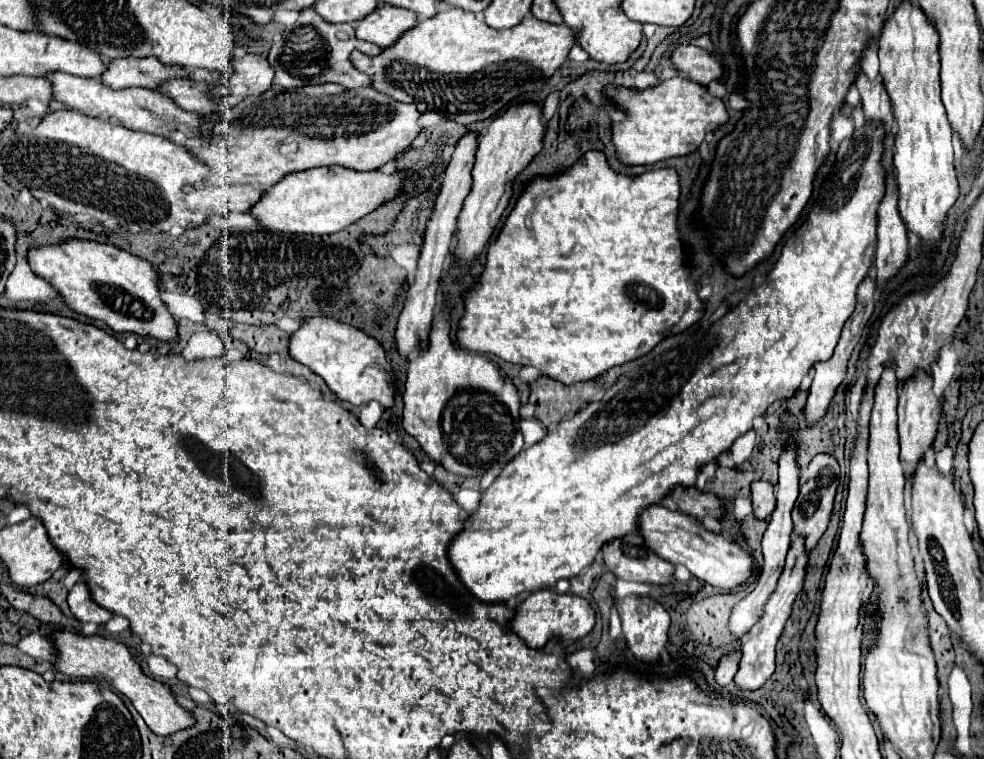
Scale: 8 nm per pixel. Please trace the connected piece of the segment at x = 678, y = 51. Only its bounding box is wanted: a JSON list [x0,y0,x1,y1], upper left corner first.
[671,44,723,86]

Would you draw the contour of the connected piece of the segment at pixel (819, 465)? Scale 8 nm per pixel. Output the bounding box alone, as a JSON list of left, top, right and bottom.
[791,454,839,552]

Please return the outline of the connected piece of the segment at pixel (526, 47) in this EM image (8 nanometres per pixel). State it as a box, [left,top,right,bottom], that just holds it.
[351,8,575,124]

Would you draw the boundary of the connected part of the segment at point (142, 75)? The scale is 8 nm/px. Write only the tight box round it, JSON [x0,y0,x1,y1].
[99,58,185,88]

